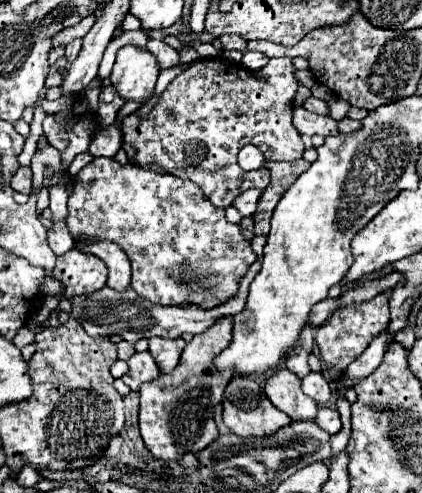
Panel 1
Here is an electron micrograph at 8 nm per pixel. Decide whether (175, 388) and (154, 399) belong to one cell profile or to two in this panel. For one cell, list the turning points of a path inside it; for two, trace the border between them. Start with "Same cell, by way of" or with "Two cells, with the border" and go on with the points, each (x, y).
Same cell, by way of (164, 398)

